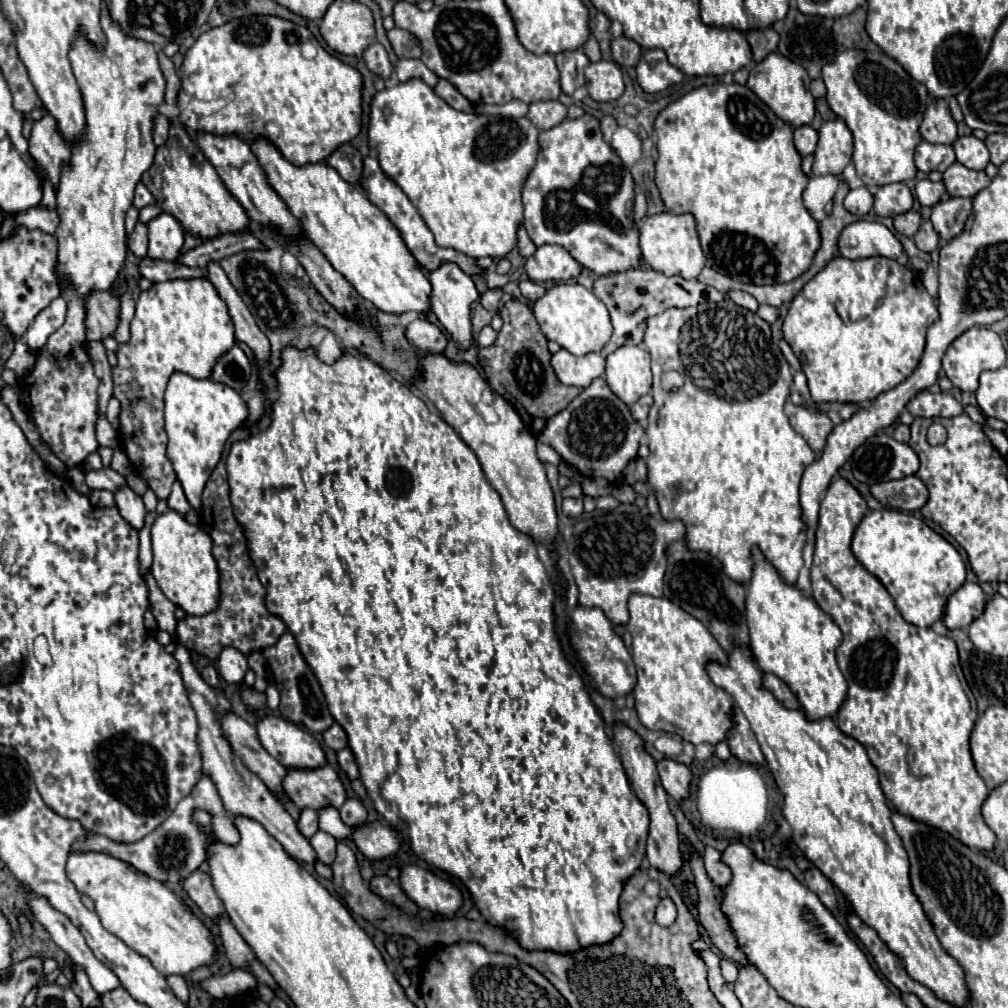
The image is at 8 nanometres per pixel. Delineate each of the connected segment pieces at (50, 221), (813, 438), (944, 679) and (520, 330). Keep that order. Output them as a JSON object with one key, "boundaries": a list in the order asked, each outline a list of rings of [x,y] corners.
{"boundaries":[[[[32,208],[28,210],[28,214],[20,214],[20,218],[16,218],[16,222],[20,226],[24,226],[26,230],[40,230],[44,234],[50,234],[54,236],[56,230],[58,230],[58,224],[60,224],[60,216],[56,212],[56,208]]],[[[786,402],[786,414],[790,418],[792,428],[810,444],[810,448],[820,454],[826,446],[826,436],[834,428],[830,418],[820,412],[810,412],[804,406],[796,406],[792,402]]],[[[836,478],[820,504],[820,522],[816,530],[812,562],[814,600],[844,634],[836,650],[836,660],[848,682],[848,700],[838,710],[836,726],[866,748],[868,758],[878,768],[882,790],[896,812],[938,828],[968,848],[992,852],[996,834],[988,828],[980,812],[988,788],[978,776],[968,748],[968,738],[976,722],[976,700],[962,675],[956,642],[936,634],[932,628],[908,624],[896,610],[882,582],[854,558],[850,542],[854,528],[864,516],[864,508],[866,500],[860,492],[844,478]]],[[[508,300],[502,306],[500,316],[504,320],[504,326],[498,332],[498,340],[488,348],[478,348],[478,362],[486,372],[492,390],[506,398],[510,404],[514,404],[528,432],[538,438],[546,426],[546,420],[564,410],[568,402],[578,396],[580,390],[564,386],[556,378],[554,368],[550,364],[552,354],[548,352],[548,342],[540,332],[532,310],[526,304],[518,300]]]]}

